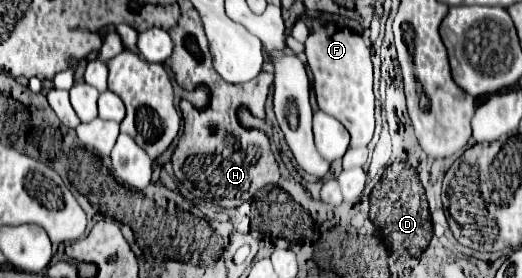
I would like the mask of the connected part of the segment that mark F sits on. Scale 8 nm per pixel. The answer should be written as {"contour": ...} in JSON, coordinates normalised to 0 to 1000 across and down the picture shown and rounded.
{"contour":[[[600,61],[596,119],[584,147],[584,198],[600,277],[600,320],[611,392],[638,414],[672,486],[669,529],[707,522],[718,464],[718,349],[715,349],[715,227],[707,169],[688,119],[646,83]]]}

